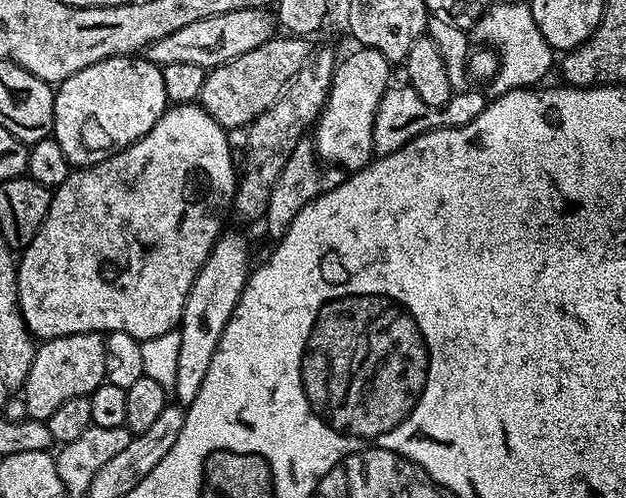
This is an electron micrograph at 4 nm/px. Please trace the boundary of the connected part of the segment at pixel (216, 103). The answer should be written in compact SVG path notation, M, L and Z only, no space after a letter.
M296 35L282 37L273 36L265 44L258 45L252 51L242 53L241 56L226 62L225 65L214 67L206 73L207 78L202 86L199 102L203 109L213 116L213 120L217 120L217 124L221 124L224 128L232 128L231 126L246 128L250 126L261 112L267 111L276 102L284 87L291 82L293 76L301 70L308 58L311 57L313 46L310 46L308 43L310 41L306 37Z

